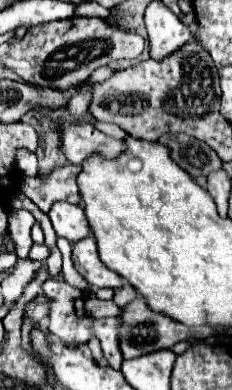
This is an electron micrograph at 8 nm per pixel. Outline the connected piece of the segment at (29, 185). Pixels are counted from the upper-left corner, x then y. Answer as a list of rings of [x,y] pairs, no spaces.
[[[63,163],[53,167],[53,171],[45,179],[21,179],[21,191],[43,211],[49,213],[51,205],[57,201],[67,201],[73,205],[81,203],[81,195],[77,189],[77,175],[81,173],[81,165]]]

